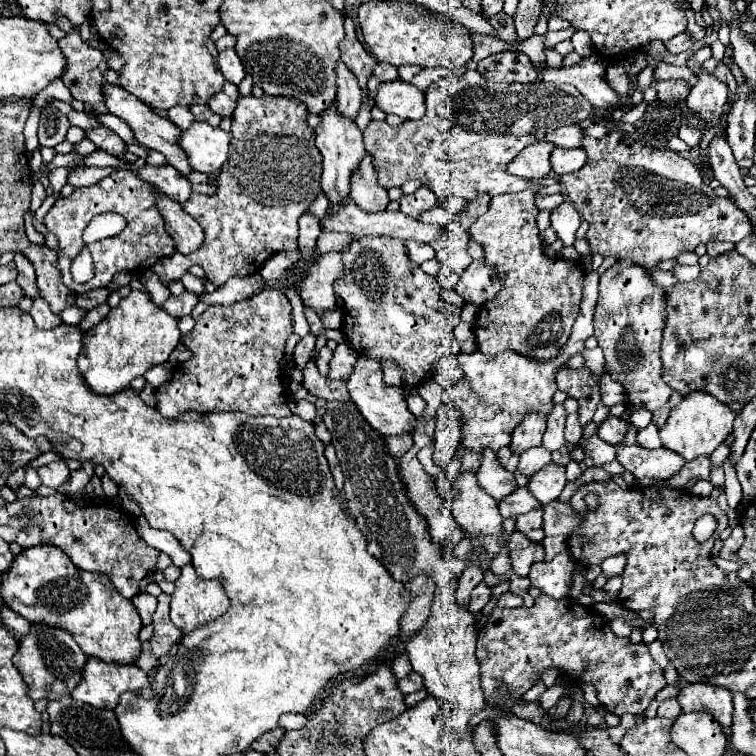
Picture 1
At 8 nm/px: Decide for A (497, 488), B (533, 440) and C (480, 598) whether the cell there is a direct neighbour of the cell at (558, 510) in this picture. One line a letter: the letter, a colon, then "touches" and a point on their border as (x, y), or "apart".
A: apart
B: apart
C: apart

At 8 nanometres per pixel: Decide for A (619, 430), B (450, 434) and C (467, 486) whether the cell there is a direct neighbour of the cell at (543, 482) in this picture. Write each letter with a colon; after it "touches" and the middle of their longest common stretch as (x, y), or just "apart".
A: apart
B: apart
C: apart

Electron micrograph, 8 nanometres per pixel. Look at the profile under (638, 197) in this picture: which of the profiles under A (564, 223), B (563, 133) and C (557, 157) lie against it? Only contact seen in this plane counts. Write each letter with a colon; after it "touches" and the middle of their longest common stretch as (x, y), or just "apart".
A: touches (575, 207)
B: touches (583, 138)
C: touches (578, 168)

